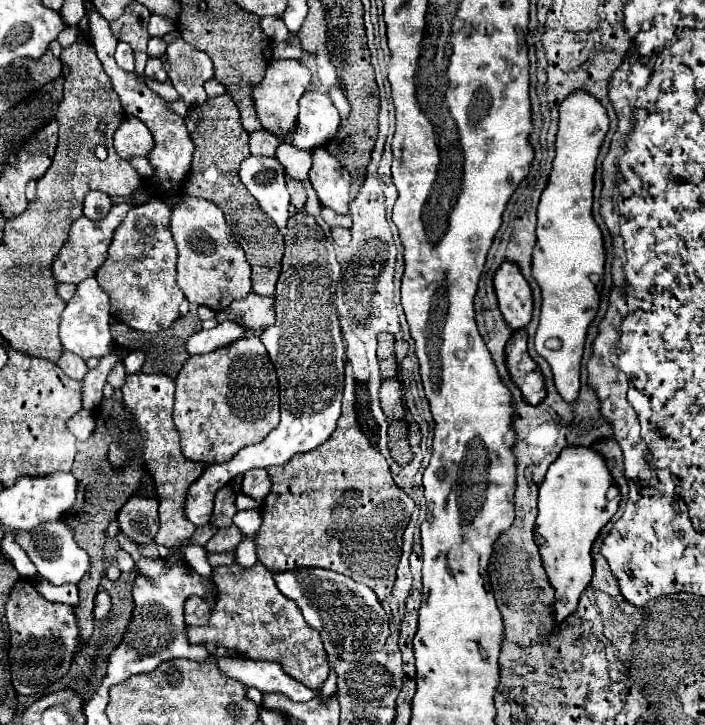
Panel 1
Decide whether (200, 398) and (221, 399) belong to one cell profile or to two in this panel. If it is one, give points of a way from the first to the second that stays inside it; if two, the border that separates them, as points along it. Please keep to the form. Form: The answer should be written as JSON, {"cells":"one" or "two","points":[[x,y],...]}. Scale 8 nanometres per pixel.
{"cells":"one","points":[[205,395]]}

